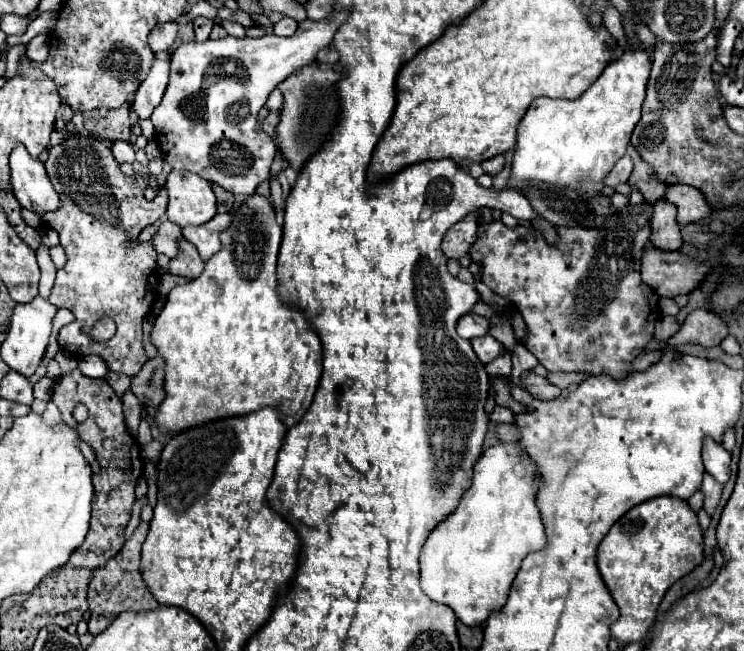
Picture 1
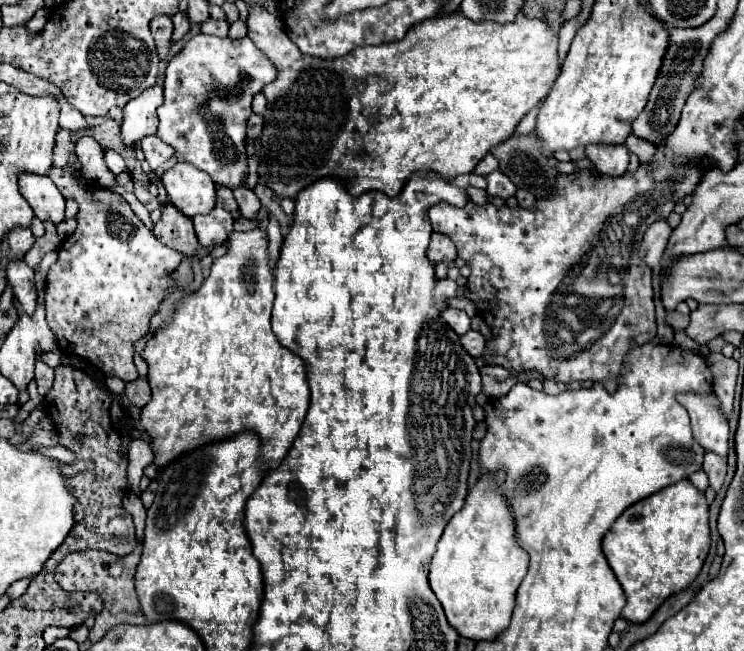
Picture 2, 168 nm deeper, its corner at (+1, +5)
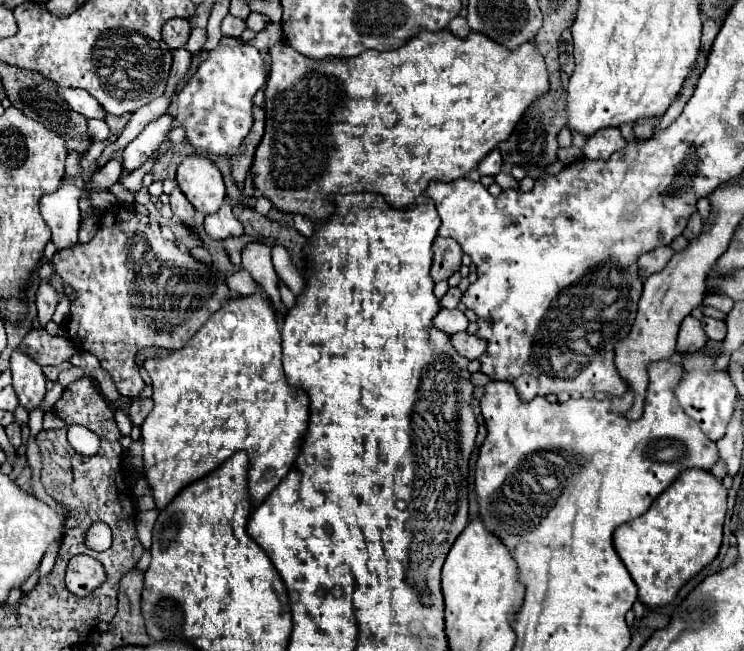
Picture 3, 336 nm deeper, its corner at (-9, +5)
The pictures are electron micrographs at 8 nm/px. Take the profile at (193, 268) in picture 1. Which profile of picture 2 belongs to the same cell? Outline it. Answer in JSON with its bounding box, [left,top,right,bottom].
[154,204,200,256]

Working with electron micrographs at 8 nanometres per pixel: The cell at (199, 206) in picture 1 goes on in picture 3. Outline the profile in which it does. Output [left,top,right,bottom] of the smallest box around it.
[176,156,226,214]

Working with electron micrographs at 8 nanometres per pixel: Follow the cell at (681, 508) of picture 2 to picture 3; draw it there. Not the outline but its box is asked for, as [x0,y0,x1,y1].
[614,468,726,608]

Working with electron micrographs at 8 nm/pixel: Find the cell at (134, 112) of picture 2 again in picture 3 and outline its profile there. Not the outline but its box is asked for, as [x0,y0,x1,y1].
[122,114,172,170]

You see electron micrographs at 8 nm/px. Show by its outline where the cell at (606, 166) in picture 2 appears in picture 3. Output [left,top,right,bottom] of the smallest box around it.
[584,128,626,160]

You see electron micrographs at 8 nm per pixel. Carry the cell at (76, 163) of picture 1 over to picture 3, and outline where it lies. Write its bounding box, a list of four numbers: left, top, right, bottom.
[54,206,232,398]

